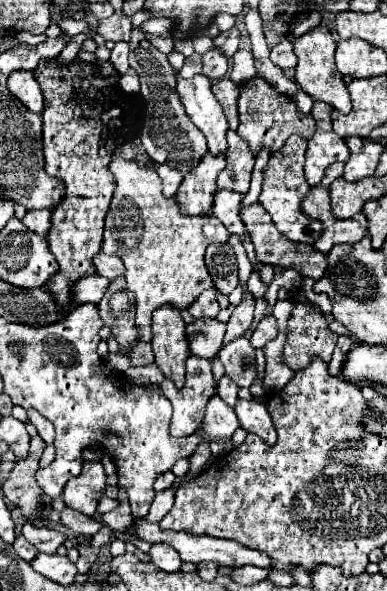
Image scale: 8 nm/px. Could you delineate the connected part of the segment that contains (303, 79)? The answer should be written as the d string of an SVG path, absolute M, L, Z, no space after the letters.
M317 26L315 30L295 38L293 52L299 58L299 64L295 68L295 80L303 88L303 92L307 92L313 100L327 102L333 108L337 108L339 112L349 114L351 112L351 100L349 100L349 92L345 88L345 82L341 78L341 72L337 72L337 68L335 68L335 46L337 44L325 26Z

